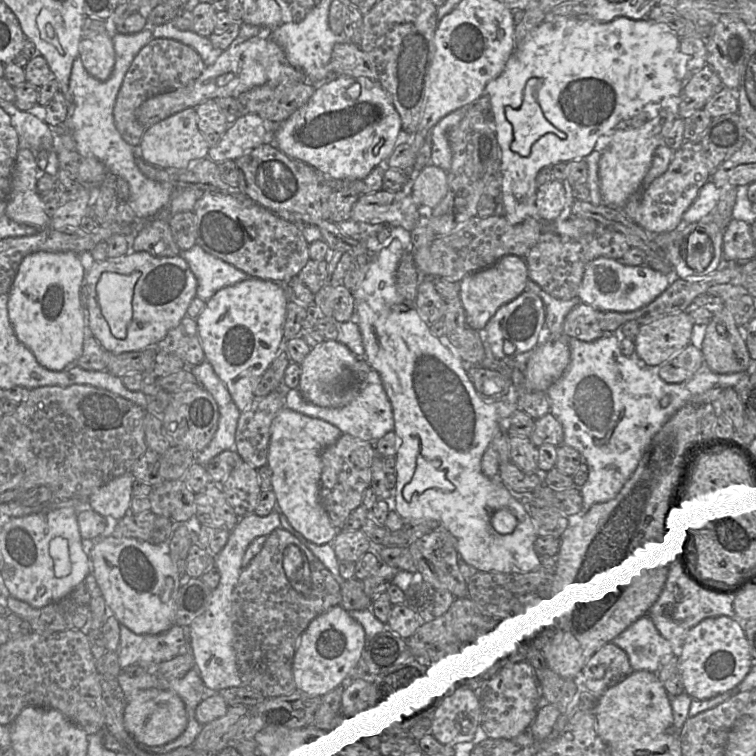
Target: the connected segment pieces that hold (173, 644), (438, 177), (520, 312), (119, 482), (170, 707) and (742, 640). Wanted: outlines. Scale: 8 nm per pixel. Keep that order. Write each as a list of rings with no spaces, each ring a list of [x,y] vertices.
[[[120,624],[118,657],[122,671],[135,665],[145,668],[146,672],[155,673],[159,664],[171,660],[186,649],[188,649],[188,628],[173,625],[167,631],[159,634],[135,634]]]
[[[430,164],[421,172],[417,173],[413,169],[410,171],[409,190],[411,191],[414,201],[424,211],[430,211],[435,208],[446,196],[448,190],[448,175],[449,173],[442,168]]]
[[[523,291],[518,297],[501,306],[491,318],[486,330],[486,340],[491,354],[497,359],[529,354],[538,345],[538,337],[545,326],[545,306],[539,296]]]
[[[132,472],[114,478],[90,496],[89,507],[107,520],[120,520],[131,510],[133,483]]]
[[[149,688],[138,691],[125,708],[125,727],[134,740],[145,748],[158,747],[177,740],[187,726],[183,701],[172,690]]]
[[[708,617],[692,627],[681,647],[678,668],[684,691],[696,699],[712,698],[737,686],[754,664],[743,623],[736,617]]]

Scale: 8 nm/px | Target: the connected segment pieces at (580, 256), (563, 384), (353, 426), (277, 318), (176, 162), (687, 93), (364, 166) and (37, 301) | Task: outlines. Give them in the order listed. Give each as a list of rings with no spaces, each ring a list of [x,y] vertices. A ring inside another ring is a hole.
[[[599,226],[594,233],[579,239],[562,238],[555,232],[546,230],[525,257],[528,278],[550,296],[559,300],[569,300],[578,296],[588,263],[599,257],[620,261],[630,249],[631,246],[623,234],[605,226]]]
[[[619,330],[617,334],[605,334],[593,342],[567,338],[570,362],[563,375],[545,392],[550,405],[550,413],[559,421],[563,429],[563,444],[576,449],[588,467],[588,480],[580,488],[583,510],[587,512],[594,504],[614,499],[636,470],[652,438],[662,426],[683,406],[696,407],[711,404],[721,417],[723,393],[726,390],[748,391],[751,374],[743,371],[732,374],[718,374],[702,367],[687,381],[669,384],[658,374],[659,367],[647,366],[637,356],[627,357],[620,351]]]
[[[370,370],[363,384],[359,384],[359,393],[346,406],[340,408],[321,407],[307,401],[299,389],[285,391],[285,407],[303,415],[318,418],[335,425],[342,433],[361,440],[375,443],[385,434],[394,431],[394,418],[391,403],[383,388],[379,374]]]
[[[250,277],[217,291],[197,318],[208,361],[241,412],[250,407],[254,390],[284,340],[288,297],[282,284]]]
[[[186,108],[146,129],[140,143],[140,158],[162,168],[184,169],[191,161],[205,158],[208,153],[209,146],[198,128],[195,108]]]
[[[705,65],[686,83],[681,93],[679,117],[686,118],[697,110],[703,110],[708,100],[724,88],[717,73]]]
[[[334,76],[316,84],[309,101],[277,125],[274,143],[289,157],[307,163],[334,181],[358,180],[367,177],[377,166],[385,164],[401,140],[401,132],[400,115],[378,81],[365,77]]]
[[[38,251],[29,254],[22,260],[17,275],[11,286],[11,289],[7,294],[8,316],[18,340],[22,344],[24,344],[27,348],[29,348],[34,354],[38,363],[48,370],[62,371],[66,369],[66,367],[69,364],[76,364],[77,360],[82,354],[83,344],[84,344],[84,317],[80,303],[80,289],[82,287],[83,277],[84,277],[84,269],[80,261],[80,255],[71,251],[59,251],[59,252]]]

